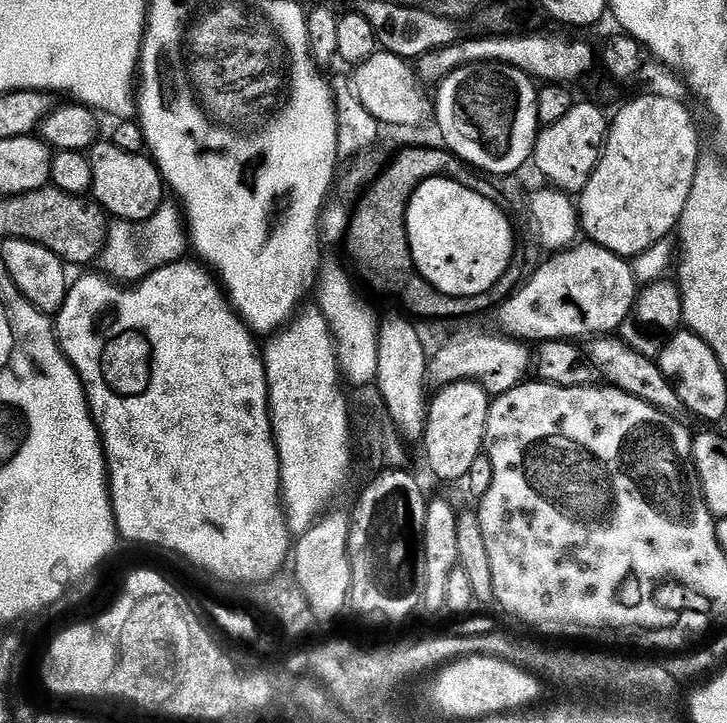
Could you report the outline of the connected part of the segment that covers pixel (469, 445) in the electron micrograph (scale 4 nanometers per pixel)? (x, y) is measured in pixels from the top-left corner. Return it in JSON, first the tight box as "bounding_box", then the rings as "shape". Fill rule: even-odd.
{"bounding_box":[422,380,490,482],"shape":[[[457,380],[455,384],[443,385],[439,391],[436,397],[431,397],[428,406],[422,449],[438,479],[460,482],[466,474],[470,474],[474,458],[485,451],[484,435],[490,397],[483,383],[474,380]]]}

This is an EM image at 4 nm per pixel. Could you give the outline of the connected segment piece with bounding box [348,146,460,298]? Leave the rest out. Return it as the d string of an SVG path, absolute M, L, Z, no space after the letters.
M404 146L401 152L392 161L385 163L379 172L379 176L360 192L355 201L356 209L352 212L352 221L348 224L348 256L356 267L355 275L365 280L380 296L396 296L402 298L406 294L406 288L413 282L418 273L416 263L410 250L408 241L408 228L406 226L406 210L408 199L412 196L413 189L423 180L429 180L434 176L445 176L447 180L456 180L456 164L459 158L447 148L425 148Z

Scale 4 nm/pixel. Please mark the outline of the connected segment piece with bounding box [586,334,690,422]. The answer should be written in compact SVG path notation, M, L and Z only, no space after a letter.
M619 335L598 336L589 339L586 344L588 359L596 368L599 368L603 377L611 387L622 390L634 398L642 398L642 402L650 402L654 410L662 410L672 420L684 422L689 419L690 413L688 408L678 398L672 383L662 374L659 363L653 357L646 354L638 354L638 350L630 350L630 346L621 340Z

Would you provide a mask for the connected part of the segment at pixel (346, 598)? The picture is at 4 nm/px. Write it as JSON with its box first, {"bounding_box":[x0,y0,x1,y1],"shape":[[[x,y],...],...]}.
{"bounding_box":[294,511,352,616],"shape":[[[325,511],[304,532],[299,533],[294,544],[296,573],[294,579],[306,594],[311,615],[336,616],[350,604],[352,594],[352,563],[348,557],[348,539],[352,521],[349,513]]]}

